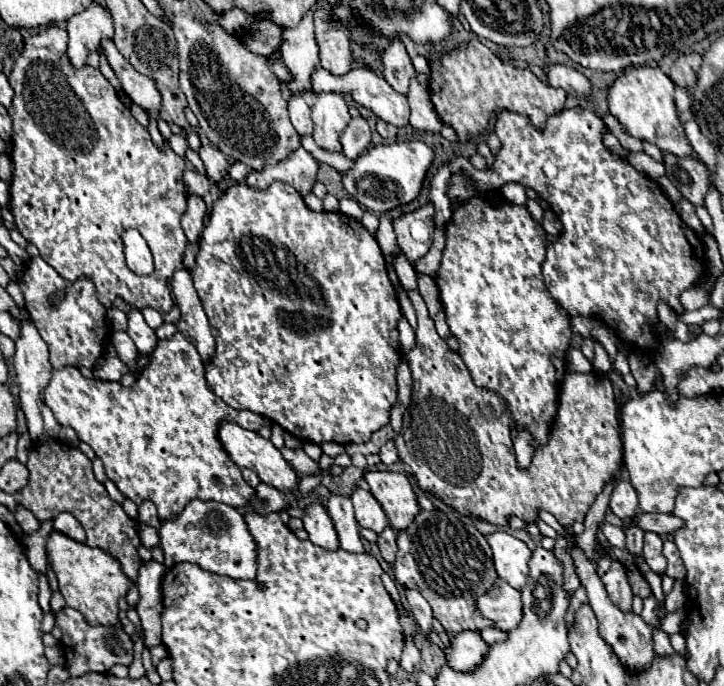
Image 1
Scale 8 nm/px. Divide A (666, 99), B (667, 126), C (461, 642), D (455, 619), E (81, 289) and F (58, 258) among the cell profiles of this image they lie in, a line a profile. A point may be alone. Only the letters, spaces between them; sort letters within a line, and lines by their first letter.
A B
C
D
E
F

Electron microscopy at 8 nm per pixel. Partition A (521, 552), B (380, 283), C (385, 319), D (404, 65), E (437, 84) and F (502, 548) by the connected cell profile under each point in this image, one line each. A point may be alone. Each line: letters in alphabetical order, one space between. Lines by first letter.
A F
B C
D
E

